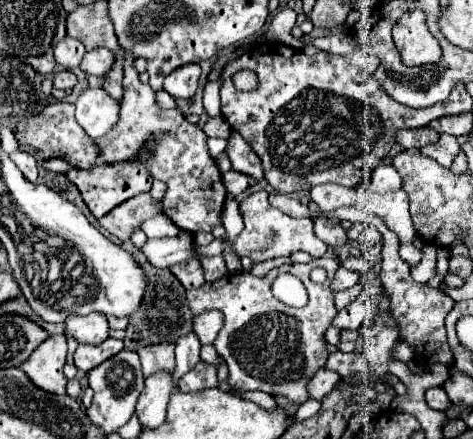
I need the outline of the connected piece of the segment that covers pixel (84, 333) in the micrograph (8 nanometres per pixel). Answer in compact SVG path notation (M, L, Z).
M70 314L66 318L66 332L74 336L78 342L100 344L108 338L108 320L104 314Z

